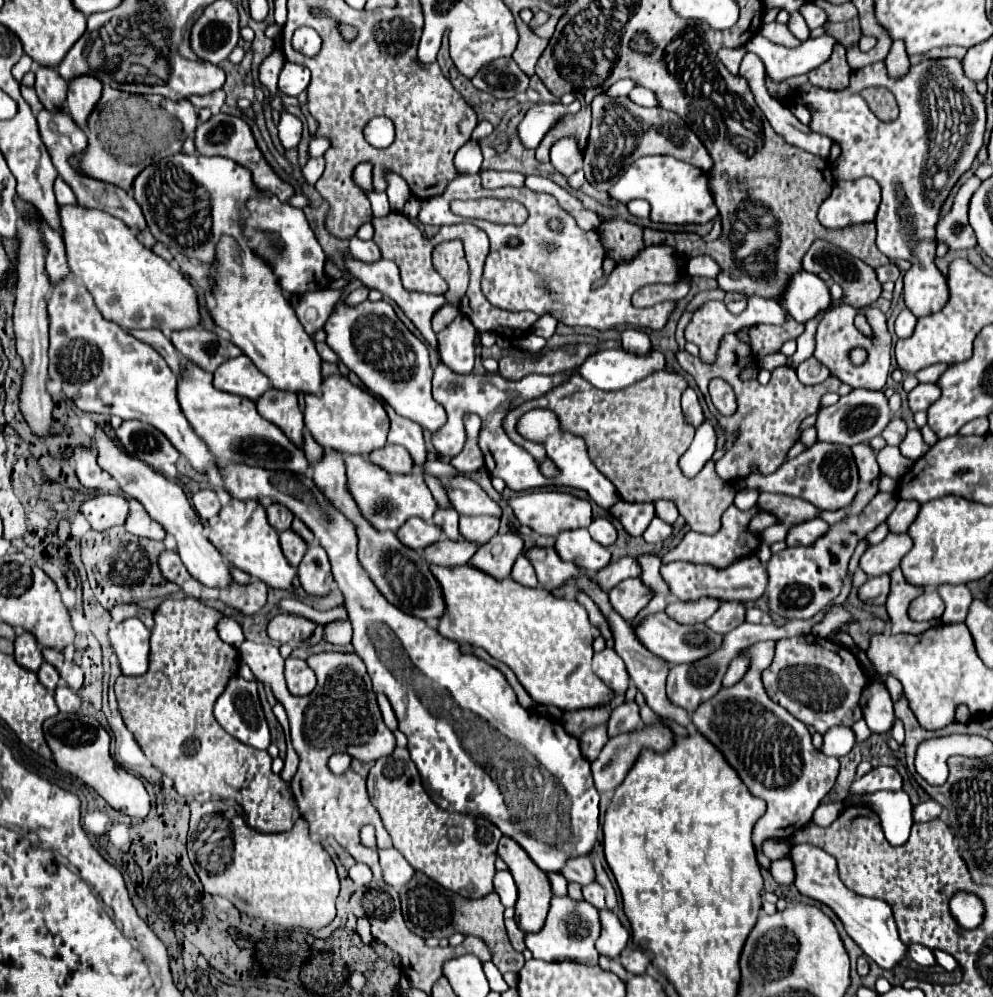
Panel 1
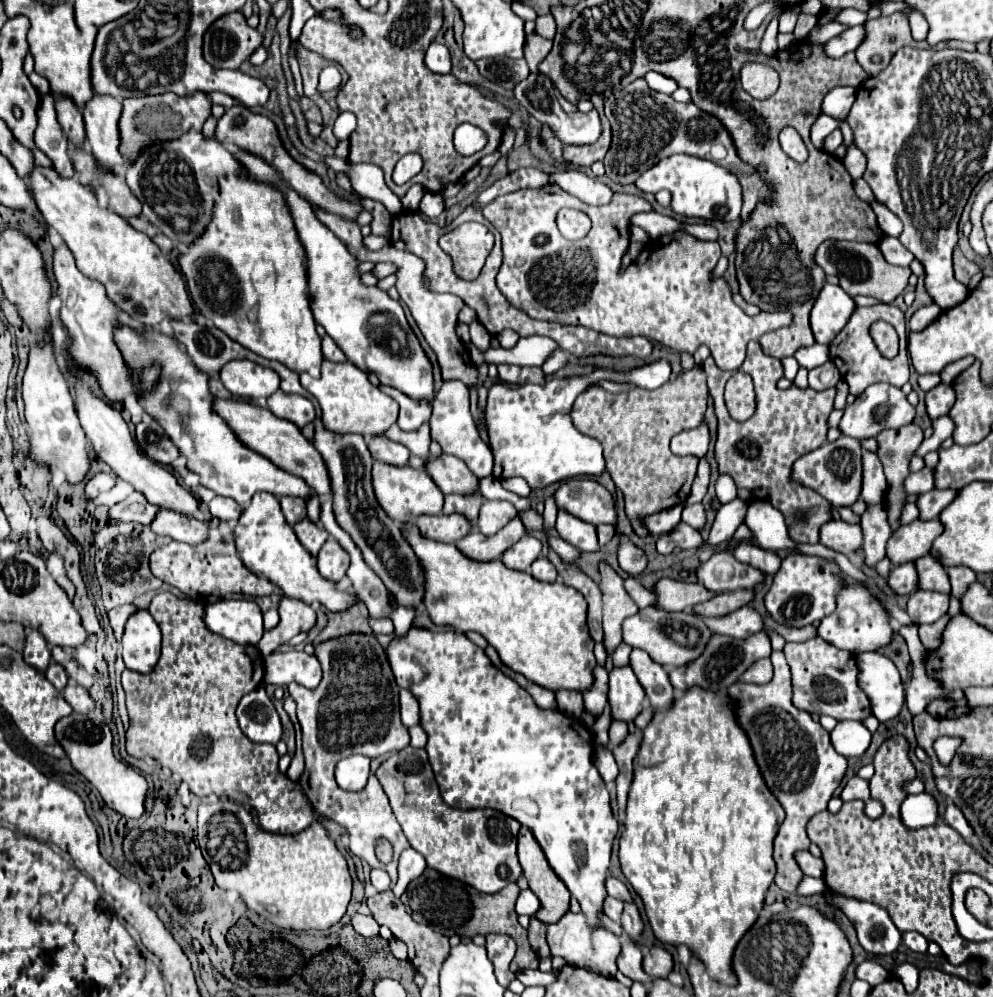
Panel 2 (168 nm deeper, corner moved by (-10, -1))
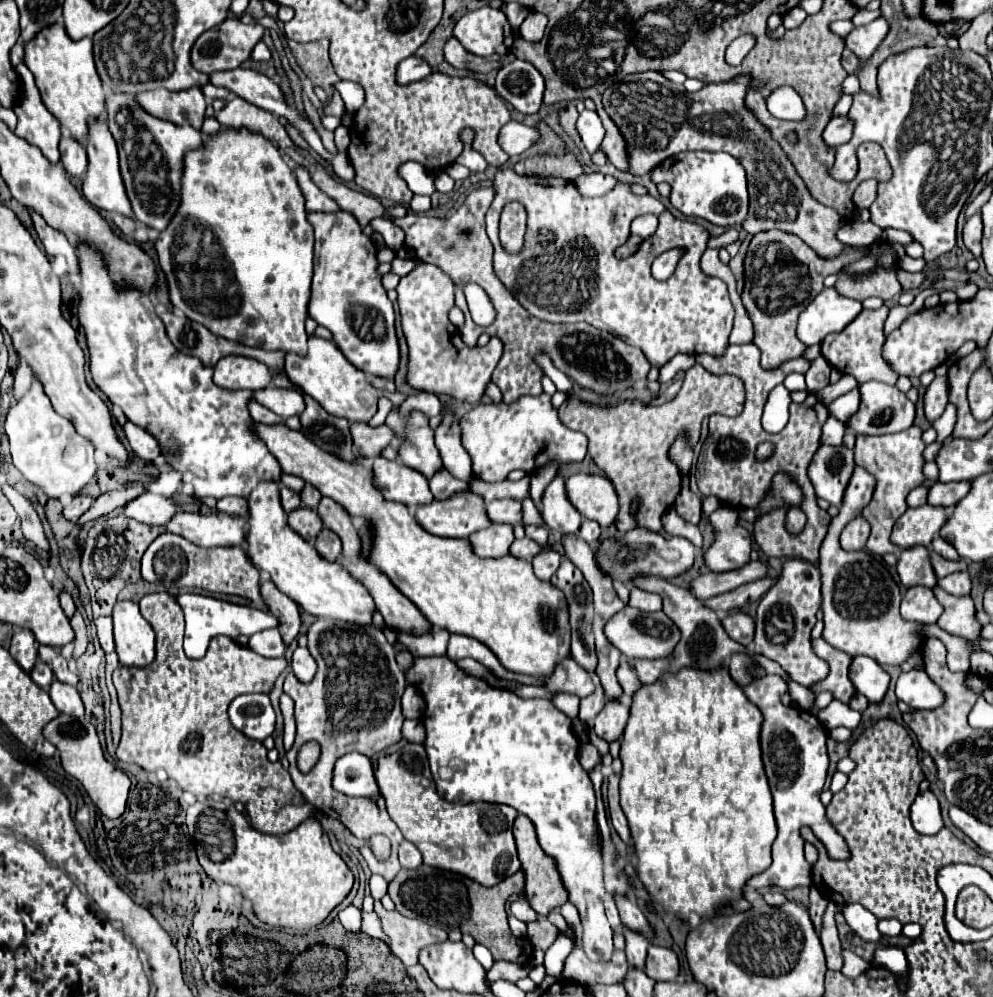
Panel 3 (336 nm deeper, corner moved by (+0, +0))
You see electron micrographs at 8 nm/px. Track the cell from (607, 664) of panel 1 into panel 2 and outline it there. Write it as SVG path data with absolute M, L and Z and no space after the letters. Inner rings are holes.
M614 666L610 670L610 708L612 716L618 720L634 720L644 708L644 688L636 680L632 666Z

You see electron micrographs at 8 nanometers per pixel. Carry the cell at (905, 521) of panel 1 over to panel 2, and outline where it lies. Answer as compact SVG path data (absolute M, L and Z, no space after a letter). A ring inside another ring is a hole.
M930 490L926 494L920 494L916 500L916 506L920 510L920 520L932 520L936 518L952 500L956 492L954 490Z

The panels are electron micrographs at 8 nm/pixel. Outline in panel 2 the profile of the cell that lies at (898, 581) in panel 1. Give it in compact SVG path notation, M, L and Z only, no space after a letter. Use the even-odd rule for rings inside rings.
M922 556L914 562L918 572L918 590L934 590L934 592L950 592L950 582L946 570L932 556Z

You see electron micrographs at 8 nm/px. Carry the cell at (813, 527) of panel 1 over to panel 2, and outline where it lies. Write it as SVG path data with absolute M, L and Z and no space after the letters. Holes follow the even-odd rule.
M830 520L820 528L820 544L848 556L862 544L862 528L842 520Z

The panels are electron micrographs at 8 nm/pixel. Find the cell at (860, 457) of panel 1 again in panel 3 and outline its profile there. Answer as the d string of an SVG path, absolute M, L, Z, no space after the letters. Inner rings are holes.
M856 467L854 475L848 483L848 489L844 493L840 513L832 519L828 535L822 543L822 549L820 549L822 611L824 611L824 633L822 633L822 637L832 647L836 647L836 649L840 649L852 657L868 655L868 657L876 659L876 663L880 663L880 665L900 667L904 661L908 661L916 653L922 653L922 649L924 649L926 637L922 637L922 633L920 633L920 623L910 623L910 621L902 619L902 615L900 615L900 601L902 601L900 585L894 581L894 577L890 575L890 571L886 569L886 565L882 561L876 563L876 559L866 551L842 551L842 547L838 543L838 535L842 533L842 527L846 527L846 523L850 523L852 519L856 519L862 513L862 509L870 503L872 493L874 493L874 477L866 469Z

